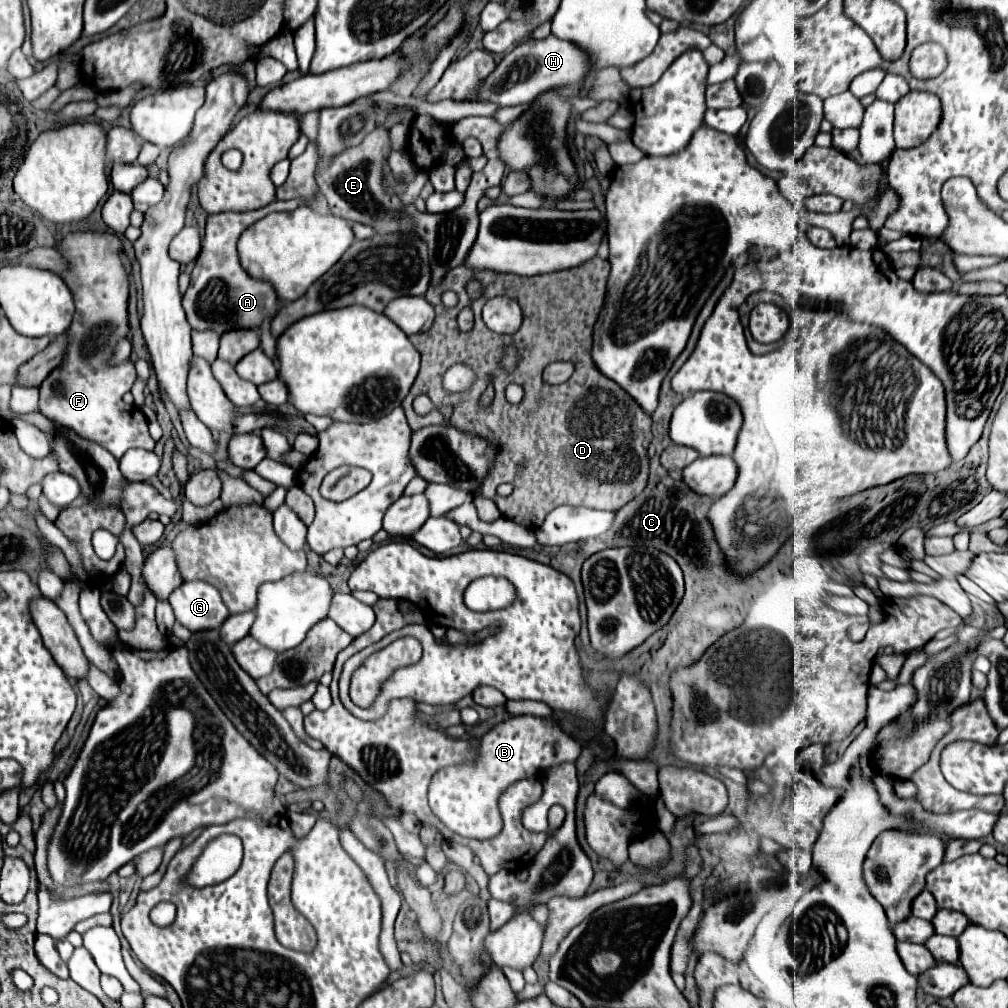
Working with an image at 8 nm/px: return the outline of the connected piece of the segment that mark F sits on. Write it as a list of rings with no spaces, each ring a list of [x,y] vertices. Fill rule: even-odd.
[[[70,232],[56,244],[56,250],[68,260],[68,272],[60,276],[74,296],[76,314],[66,332],[68,352],[62,364],[54,368],[40,386],[40,412],[54,424],[72,428],[78,436],[108,448],[116,460],[130,448],[154,450],[156,442],[148,432],[144,412],[122,400],[136,380],[134,362],[110,364],[116,344],[130,334],[130,282],[120,260],[122,242],[110,232]]]

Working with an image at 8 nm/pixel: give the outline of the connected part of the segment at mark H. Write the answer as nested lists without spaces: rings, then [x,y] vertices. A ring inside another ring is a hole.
[[[552,34],[542,40],[530,38],[528,42],[506,54],[492,76],[482,82],[478,100],[496,102],[500,106],[518,106],[536,100],[536,96],[540,96],[540,92],[548,92],[548,88],[566,88],[572,84],[580,84],[586,74],[588,56],[584,56],[582,48],[576,48],[568,40],[560,40]]]

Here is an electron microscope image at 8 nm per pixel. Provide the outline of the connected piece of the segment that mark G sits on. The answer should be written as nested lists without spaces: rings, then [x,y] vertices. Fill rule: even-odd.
[[[184,582],[168,598],[176,622],[190,632],[200,632],[204,628],[220,628],[230,616],[224,606],[220,592],[206,582]]]

